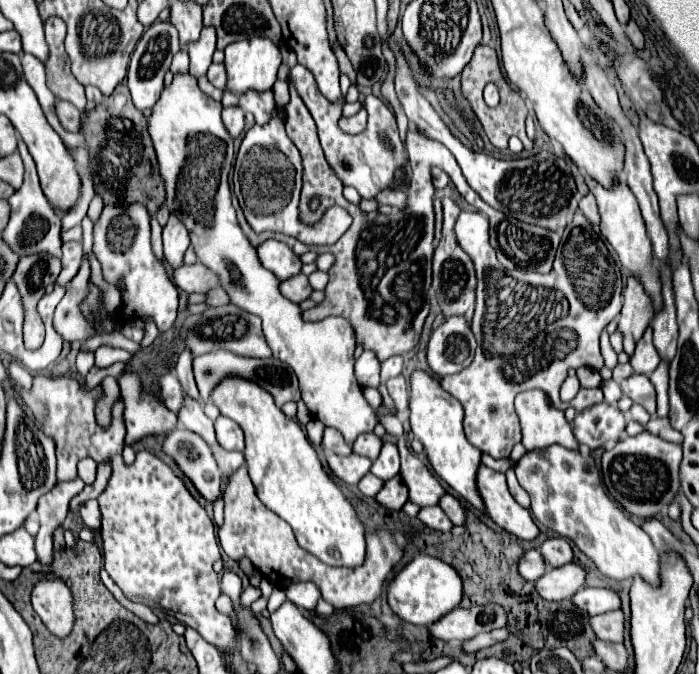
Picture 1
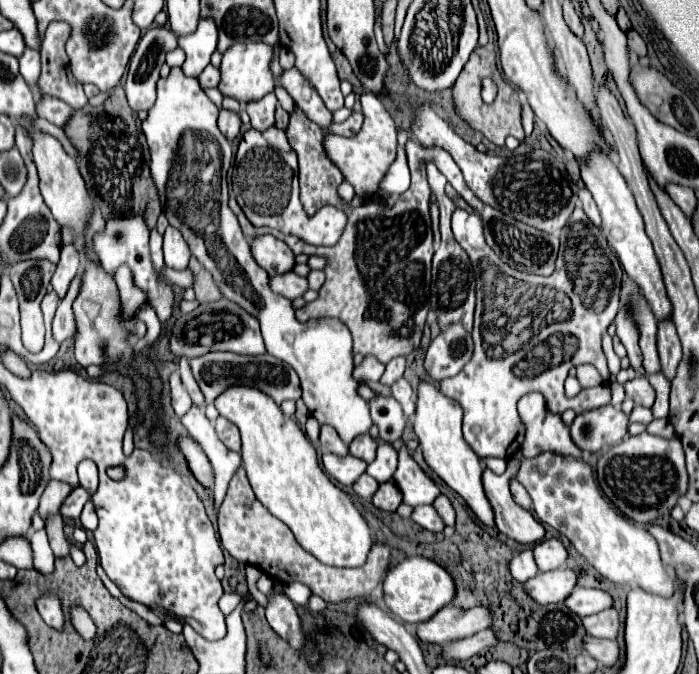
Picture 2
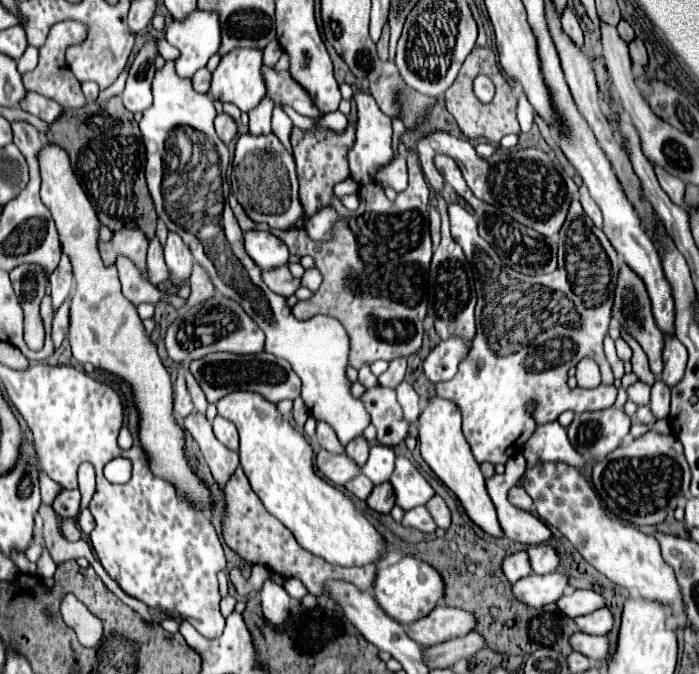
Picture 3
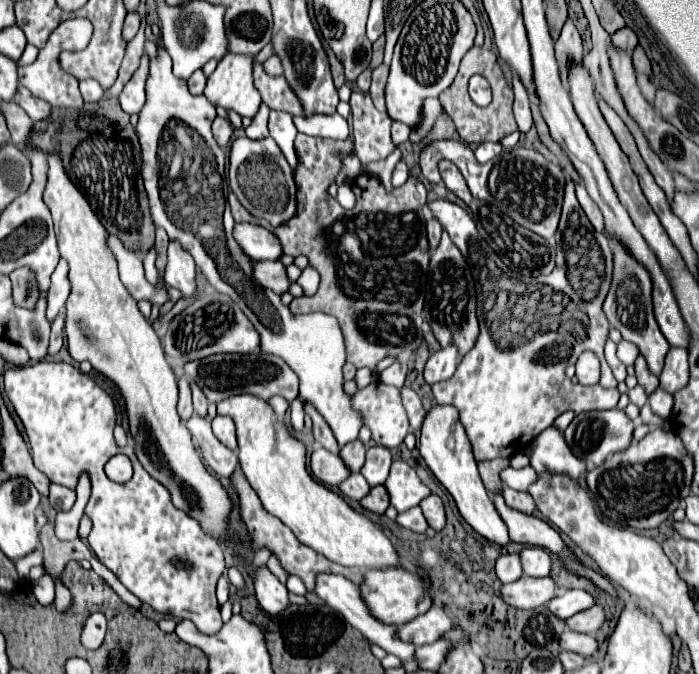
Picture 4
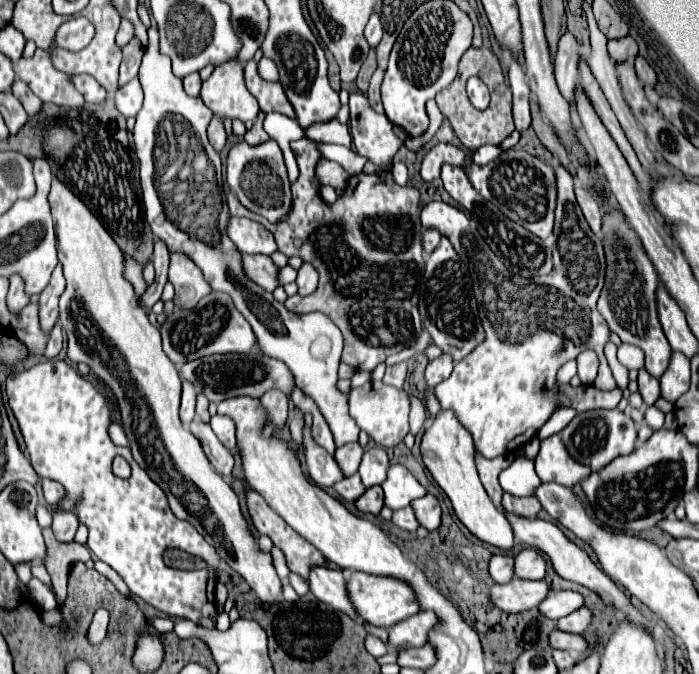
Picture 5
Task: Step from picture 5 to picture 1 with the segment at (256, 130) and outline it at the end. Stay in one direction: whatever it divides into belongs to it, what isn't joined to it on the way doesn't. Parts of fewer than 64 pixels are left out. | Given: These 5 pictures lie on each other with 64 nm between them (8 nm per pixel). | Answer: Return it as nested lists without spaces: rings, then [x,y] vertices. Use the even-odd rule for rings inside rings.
[[[254,90],[254,92],[244,92],[240,96],[240,106],[246,112],[252,112],[256,116],[256,124],[264,124],[264,122],[268,122],[268,116],[276,104],[274,104],[270,90],[266,90],[266,92]]]

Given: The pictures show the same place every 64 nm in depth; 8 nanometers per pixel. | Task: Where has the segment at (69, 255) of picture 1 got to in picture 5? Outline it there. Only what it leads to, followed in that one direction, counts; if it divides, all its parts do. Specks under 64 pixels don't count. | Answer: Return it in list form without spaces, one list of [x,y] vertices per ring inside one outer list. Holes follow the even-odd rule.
[[[58,264],[58,268],[52,272],[50,284],[40,294],[40,324],[46,332],[50,332],[58,320],[58,302],[60,296],[64,294],[64,288],[66,288],[66,280],[62,272],[62,264]]]

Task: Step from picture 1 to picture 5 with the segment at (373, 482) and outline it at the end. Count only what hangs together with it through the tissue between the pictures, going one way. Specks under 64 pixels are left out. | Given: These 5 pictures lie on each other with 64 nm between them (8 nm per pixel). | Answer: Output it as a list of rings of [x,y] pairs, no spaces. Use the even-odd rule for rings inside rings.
[[[352,474],[352,476],[336,482],[336,484],[334,484],[334,490],[336,490],[344,500],[352,500],[352,502],[354,502],[354,500],[358,500],[358,498],[364,494],[366,486],[362,484],[362,480],[360,480],[358,474]]]

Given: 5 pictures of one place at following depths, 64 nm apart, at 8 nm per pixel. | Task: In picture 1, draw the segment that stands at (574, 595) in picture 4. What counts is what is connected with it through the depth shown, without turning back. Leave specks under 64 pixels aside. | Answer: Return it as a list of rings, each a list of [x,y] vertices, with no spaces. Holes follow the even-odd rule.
[[[582,588],[576,592],[576,596],[572,596],[572,602],[590,616],[618,610],[622,606],[618,592],[610,588]]]

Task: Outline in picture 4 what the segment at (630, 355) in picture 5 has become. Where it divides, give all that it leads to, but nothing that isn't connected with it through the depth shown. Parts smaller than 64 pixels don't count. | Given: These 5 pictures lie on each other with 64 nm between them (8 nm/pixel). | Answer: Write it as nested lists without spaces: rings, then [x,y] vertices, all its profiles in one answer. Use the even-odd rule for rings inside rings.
[[[620,340],[620,342],[618,342],[618,358],[620,358],[626,366],[634,364],[636,356],[638,356],[636,344],[632,344],[632,342],[628,342],[628,340]]]

